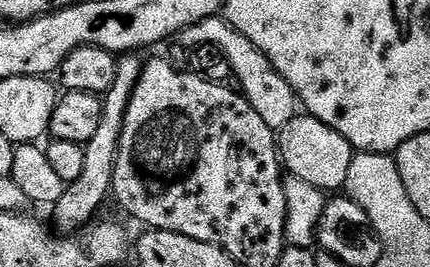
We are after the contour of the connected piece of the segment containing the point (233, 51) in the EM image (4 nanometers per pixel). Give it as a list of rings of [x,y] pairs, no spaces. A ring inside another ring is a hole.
[[[211,18],[192,25],[179,33],[177,41],[178,44],[185,46],[185,49],[201,45],[217,46],[225,55],[225,59],[229,59],[234,80],[236,82],[239,80],[238,88],[243,96],[251,104],[253,111],[257,111],[257,115],[261,115],[261,119],[269,123],[271,129],[278,131],[285,128],[297,115],[297,98],[293,87],[285,83],[285,79],[275,70],[273,63],[269,63],[264,53],[257,51],[257,47],[253,47],[253,43],[245,39],[245,35],[241,35],[233,26],[224,23],[222,18]]]

